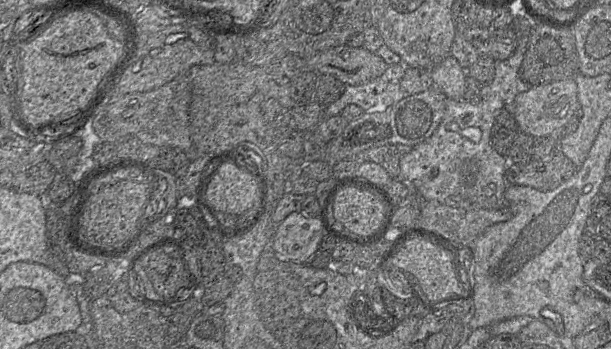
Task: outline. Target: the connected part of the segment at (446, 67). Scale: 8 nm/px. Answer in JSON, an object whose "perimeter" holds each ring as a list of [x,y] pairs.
{"perimeter":[[[452,55],[431,69],[433,85],[448,99],[462,100],[465,93],[467,72]]]}

